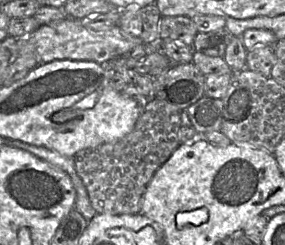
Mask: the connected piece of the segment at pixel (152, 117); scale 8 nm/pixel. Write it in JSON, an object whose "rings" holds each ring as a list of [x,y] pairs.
{"rings":[[[158,98],[148,101],[133,128],[120,140],[77,152],[74,165],[84,184],[92,207],[98,214],[136,214],[141,212],[144,191],[157,169],[179,147],[182,110]]]}

